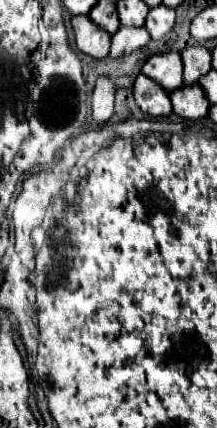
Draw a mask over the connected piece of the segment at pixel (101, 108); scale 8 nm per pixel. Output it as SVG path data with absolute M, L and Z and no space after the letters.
M98 76L92 92L92 118L94 122L106 122L114 114L116 86L108 76Z

